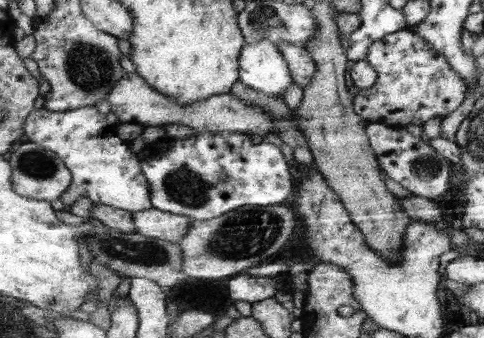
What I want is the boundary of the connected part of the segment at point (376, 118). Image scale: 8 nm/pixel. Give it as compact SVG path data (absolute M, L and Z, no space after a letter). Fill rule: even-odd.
M406 28L385 35L380 41L372 44L364 59L373 64L377 71L377 82L368 89L358 90L358 94L353 96L353 107L368 124L384 123L384 125L405 130L407 130L408 123L422 127L430 119L440 118L443 121L446 117L450 117L450 113L456 111L466 99L467 83L453 68L449 60L433 48L422 36L414 34L413 31Z

